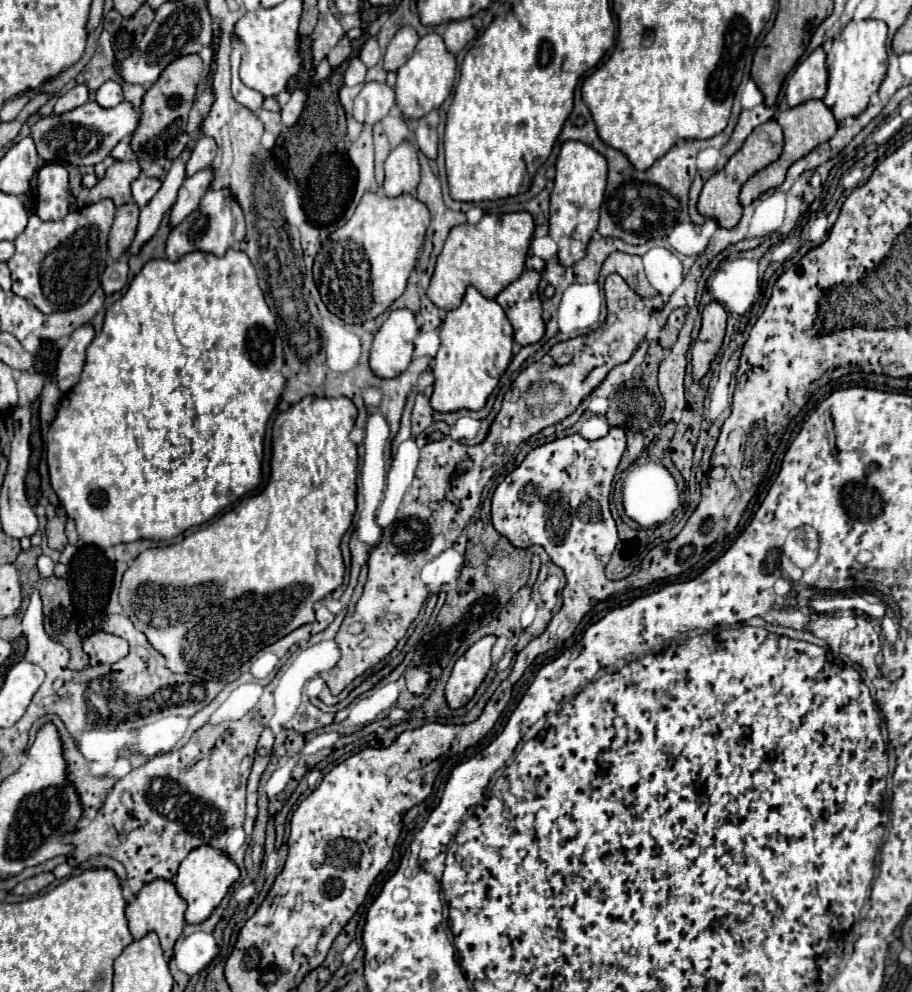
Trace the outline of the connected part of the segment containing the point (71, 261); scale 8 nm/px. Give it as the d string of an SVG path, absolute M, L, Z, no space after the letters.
M101 199L77 209L63 221L41 221L37 214L28 219L25 231L15 239L15 255L9 259L13 293L31 301L41 313L71 311L87 303L99 287L107 259L107 235L113 223L115 205Z

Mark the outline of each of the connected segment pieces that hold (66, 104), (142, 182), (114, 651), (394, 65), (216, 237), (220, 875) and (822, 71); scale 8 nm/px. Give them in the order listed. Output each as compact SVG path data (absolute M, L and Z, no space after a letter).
M81 83L81 85L75 85L73 89L69 89L67 93L63 93L63 95L57 99L53 111L59 115L59 113L65 113L65 111L71 111L71 109L75 109L75 107L85 105L87 101L89 101L89 89L87 89L85 83Z
M141 173L141 175L133 181L133 185L131 185L135 203L143 209L145 203L149 203L149 199L153 199L153 195L159 191L159 187L161 187L161 181L159 181L159 179L149 179L149 177L145 177L145 175Z
M99 631L99 633L93 633L91 637L87 637L87 641L83 643L83 651L91 659L97 659L99 663L115 663L127 655L129 645L125 639L121 639L117 635Z
M413 27L399 29L395 33L395 37L391 39L389 49L387 49L385 57L383 57L385 71L397 71L409 59L409 55L413 53L417 41L419 41L419 37L417 37L417 33L415 33Z
M227 189L221 191L207 191L201 199L199 207L181 223L177 225L167 239L167 259L179 261L183 255L191 251L205 251L217 257L225 255L225 251L237 245L245 237L245 219L237 201L229 195Z
M201 845L195 847L179 865L179 871L175 875L175 887L179 895L187 901L187 911L185 911L185 921L187 923L201 923L205 921L213 909L221 903L221 899L227 895L229 887L239 879L239 867L223 853L217 851L215 847Z
M815 49L803 63L795 67L787 79L785 99L789 107L797 107L809 99L823 99L827 93L827 69L825 51Z

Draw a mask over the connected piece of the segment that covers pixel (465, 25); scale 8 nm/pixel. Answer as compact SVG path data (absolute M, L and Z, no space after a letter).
M465 19L465 21L447 23L445 33L443 33L443 39L445 39L447 51L455 55L455 53L459 53L469 41L473 41L475 35L477 35L477 29L475 29L473 21L471 21L471 19Z

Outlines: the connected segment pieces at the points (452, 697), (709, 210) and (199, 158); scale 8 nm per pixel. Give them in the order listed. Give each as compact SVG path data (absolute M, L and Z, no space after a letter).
M495 635L483 637L481 641L471 645L465 655L457 659L445 687L447 705L451 709L463 707L485 679L487 671L491 669L491 647L495 645L495 641L497 641Z
M771 119L769 123L763 123L761 127L755 127L755 129L751 131L749 139L745 139L743 147L727 161L727 165L725 165L721 171L717 171L713 177L709 177L707 183L703 185L703 191L701 191L699 201L697 201L699 213L701 213L703 217L715 219L715 221L717 221L721 227L725 227L725 229L735 227L735 225L739 223L741 211L743 211L741 205L739 205L739 199L737 199L741 185L743 185L751 175L755 175L757 171L761 171L763 167L771 165L771 163L779 157L781 149L783 149L783 135L781 135L781 127L779 127L777 121Z
M201 137L201 139L197 141L191 157L189 157L189 163L187 163L185 173L191 177L191 175L195 175L197 171L203 171L203 169L211 167L211 163L213 163L213 159L215 159L215 151L217 151L215 141L209 139L209 137Z

